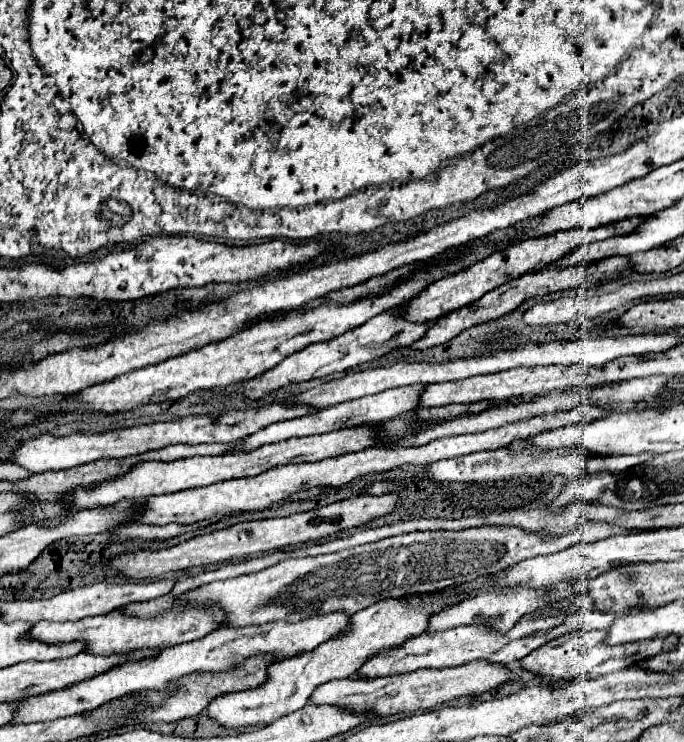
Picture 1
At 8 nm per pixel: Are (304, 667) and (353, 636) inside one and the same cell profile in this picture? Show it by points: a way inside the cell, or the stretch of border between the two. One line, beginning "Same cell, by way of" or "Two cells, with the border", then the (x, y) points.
Same cell, by way of (330, 657)

